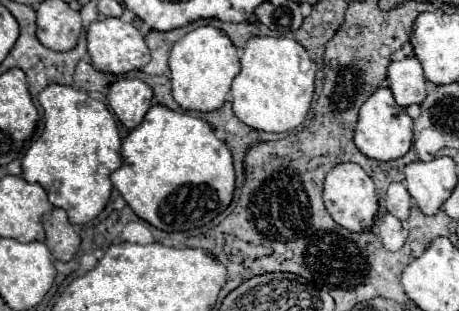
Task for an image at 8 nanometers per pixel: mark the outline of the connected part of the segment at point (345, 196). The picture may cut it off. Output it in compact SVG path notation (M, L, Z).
M340 163L336 165L324 179L324 203L328 213L348 231L366 231L374 225L378 215L378 195L374 181L370 175L356 163Z

